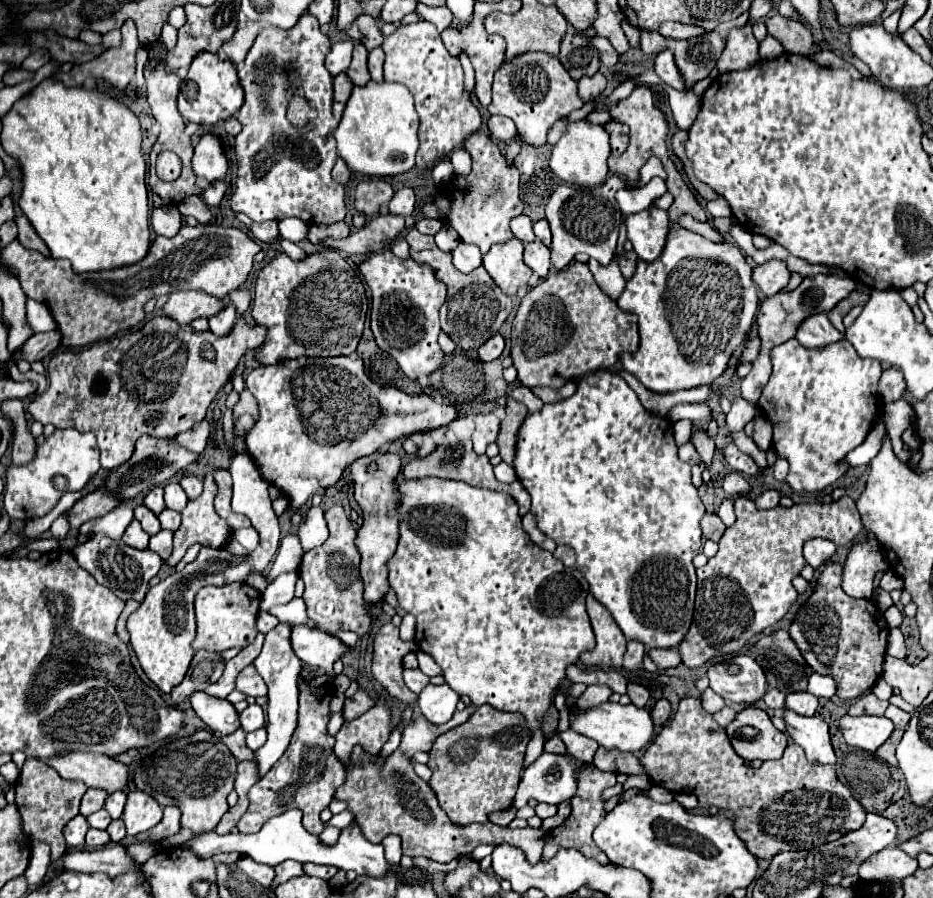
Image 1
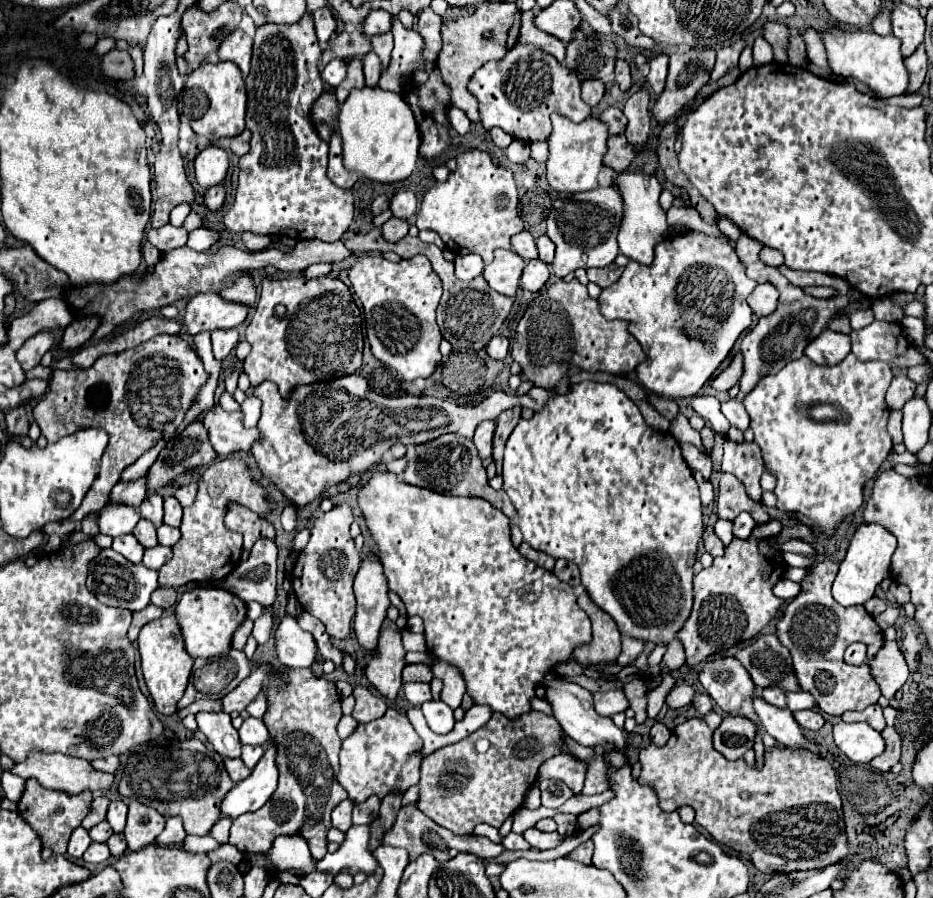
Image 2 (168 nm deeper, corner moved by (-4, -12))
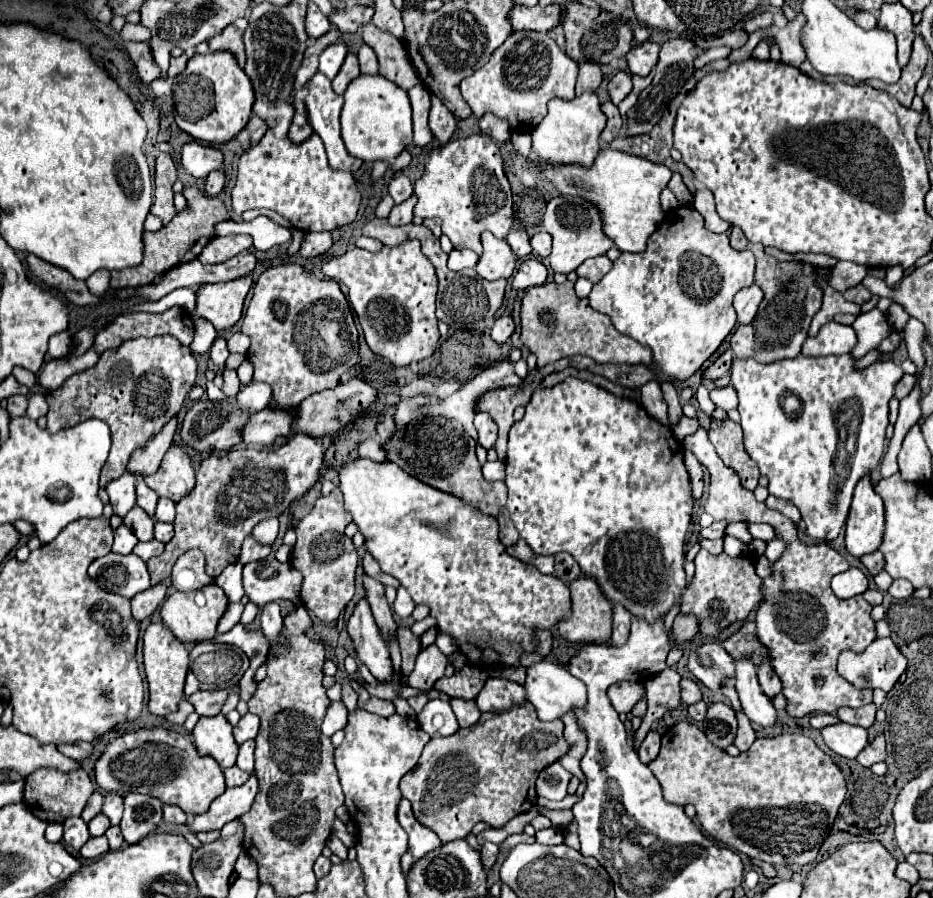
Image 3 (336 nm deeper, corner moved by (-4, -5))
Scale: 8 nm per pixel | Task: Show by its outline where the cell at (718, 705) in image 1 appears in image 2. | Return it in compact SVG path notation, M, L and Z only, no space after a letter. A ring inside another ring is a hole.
M695 693L695 695L693 695L691 705L693 705L701 715L705 715L705 713L709 713L709 711L713 709L711 697L709 697L709 695L705 695L705 693Z

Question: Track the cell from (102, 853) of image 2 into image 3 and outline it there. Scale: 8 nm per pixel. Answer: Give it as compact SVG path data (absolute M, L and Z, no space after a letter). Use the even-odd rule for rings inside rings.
M99 836L99 838L91 838L85 842L85 846L79 850L83 858L89 858L89 860L95 860L99 856L103 856L105 852L109 852L109 842L105 836Z

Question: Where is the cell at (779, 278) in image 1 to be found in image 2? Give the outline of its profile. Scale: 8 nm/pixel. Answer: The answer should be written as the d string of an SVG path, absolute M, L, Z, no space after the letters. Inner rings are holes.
M769 283L757 285L753 289L753 293L747 297L747 303L755 317L765 317L775 311L775 307L779 303L779 291Z

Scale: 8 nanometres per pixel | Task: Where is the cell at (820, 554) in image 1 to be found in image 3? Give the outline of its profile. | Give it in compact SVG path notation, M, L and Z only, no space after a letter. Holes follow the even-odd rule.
M749 524L749 532L753 534L753 538L759 538L763 542L771 542L775 540L775 528L769 524Z

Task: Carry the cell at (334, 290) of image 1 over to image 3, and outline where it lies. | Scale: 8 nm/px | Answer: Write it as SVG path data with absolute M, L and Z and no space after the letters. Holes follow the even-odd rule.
M299 264L267 268L259 276L247 314L243 318L241 332L251 338L247 360L251 358L255 368L253 382L269 384L273 388L273 398L285 410L295 408L315 392L333 388L333 384L337 384L341 376L357 364L357 326L345 294L335 280L319 280L313 274L307 274Z

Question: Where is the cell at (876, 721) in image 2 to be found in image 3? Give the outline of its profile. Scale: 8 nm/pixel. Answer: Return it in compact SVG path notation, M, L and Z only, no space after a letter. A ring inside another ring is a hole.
M871 702L871 704L865 704L861 708L841 708L837 712L837 716L841 722L859 724L863 728L869 728L875 722L875 712L877 712L877 706Z

